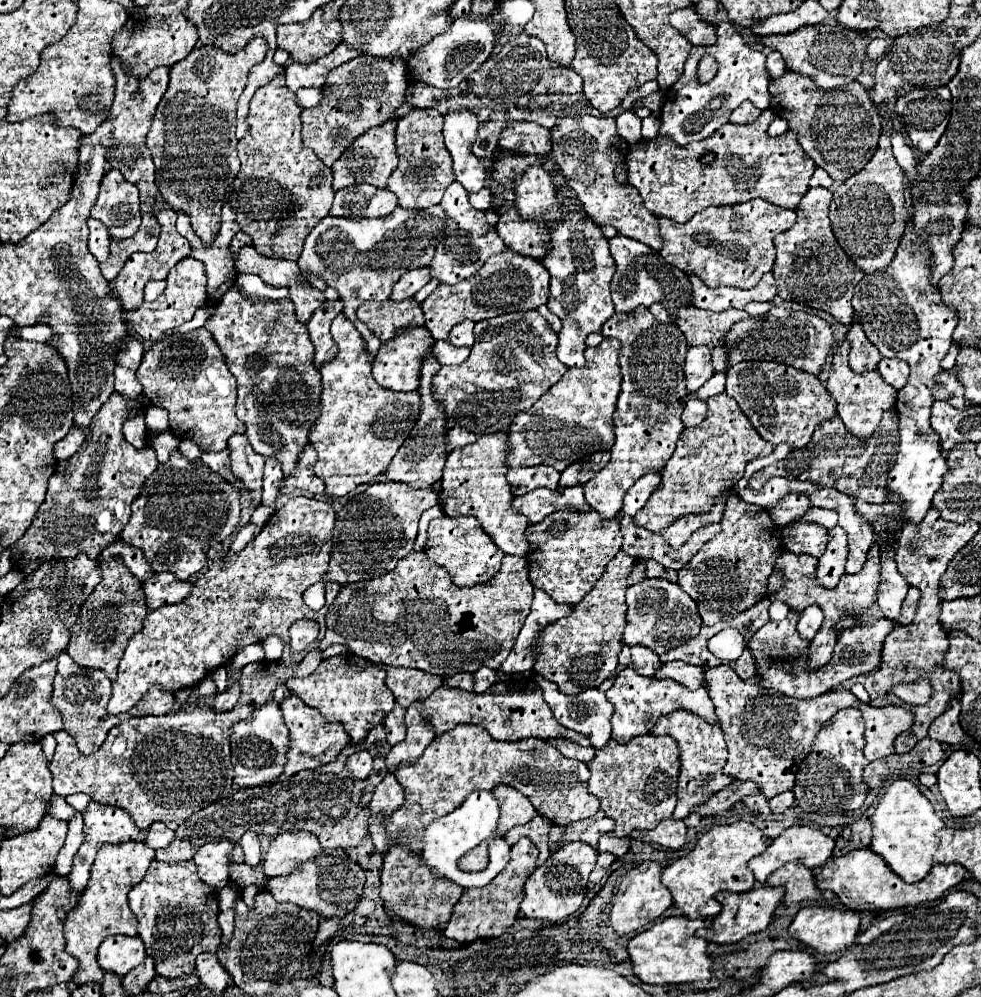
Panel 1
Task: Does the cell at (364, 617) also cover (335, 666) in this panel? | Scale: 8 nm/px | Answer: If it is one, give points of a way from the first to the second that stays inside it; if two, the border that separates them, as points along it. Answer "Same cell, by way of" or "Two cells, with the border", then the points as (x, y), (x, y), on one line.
Two cells, with the border (349, 653), (358, 655), (359, 657), (363, 657), (363, 659), (375, 663), (384, 663), (386, 666)

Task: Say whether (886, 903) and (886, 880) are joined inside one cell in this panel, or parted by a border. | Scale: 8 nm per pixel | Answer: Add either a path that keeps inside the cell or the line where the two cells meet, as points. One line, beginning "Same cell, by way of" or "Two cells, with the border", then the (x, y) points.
Same cell, by way of (886, 892)

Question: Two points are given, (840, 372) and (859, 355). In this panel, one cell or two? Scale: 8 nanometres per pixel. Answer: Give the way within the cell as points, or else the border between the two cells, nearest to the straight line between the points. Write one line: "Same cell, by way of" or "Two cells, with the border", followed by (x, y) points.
Two cells, with the border (845, 340), (850, 344), (848, 360), (853, 371), (860, 373), (876, 370)

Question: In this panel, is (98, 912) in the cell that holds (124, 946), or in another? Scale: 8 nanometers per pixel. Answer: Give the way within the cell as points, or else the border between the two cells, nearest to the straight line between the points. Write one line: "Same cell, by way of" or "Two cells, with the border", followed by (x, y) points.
Two cells, with the border (106, 972), (99, 967), (97, 959), (101, 943), (107, 937), (113, 935), (138, 935)

